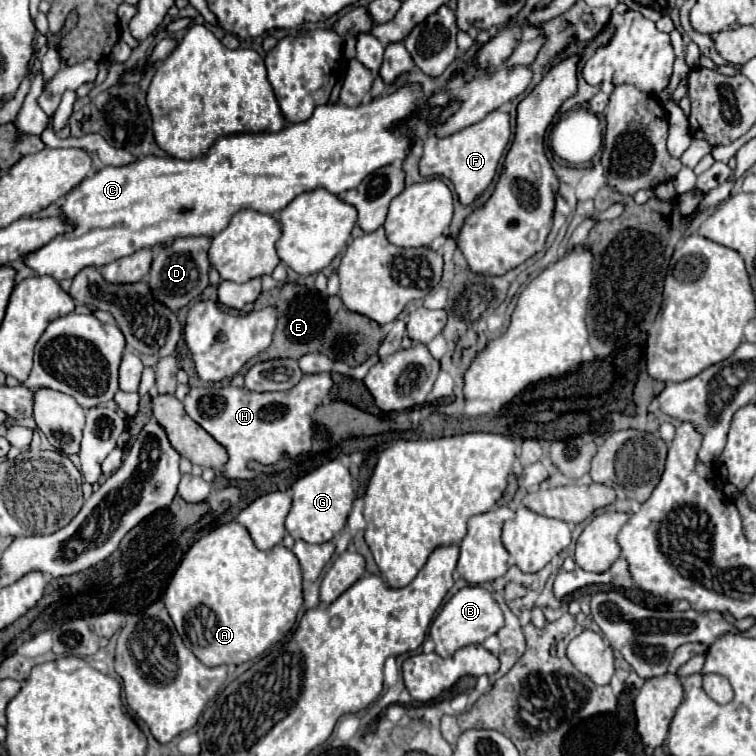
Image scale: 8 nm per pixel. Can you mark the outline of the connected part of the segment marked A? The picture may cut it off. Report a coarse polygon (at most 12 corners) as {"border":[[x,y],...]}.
{"border":[[230,521],[188,549],[164,605],[204,665],[282,641],[304,605],[290,549]]}

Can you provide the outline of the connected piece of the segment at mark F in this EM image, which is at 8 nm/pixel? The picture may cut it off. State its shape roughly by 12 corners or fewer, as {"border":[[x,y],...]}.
{"border":[[492,111],[444,139],[430,133],[422,177],[444,175],[470,205],[492,183],[510,117]]}

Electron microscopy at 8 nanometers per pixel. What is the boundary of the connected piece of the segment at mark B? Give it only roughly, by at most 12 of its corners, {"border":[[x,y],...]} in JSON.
{"border":[[494,581],[468,583],[430,625],[444,659],[504,625]]}

